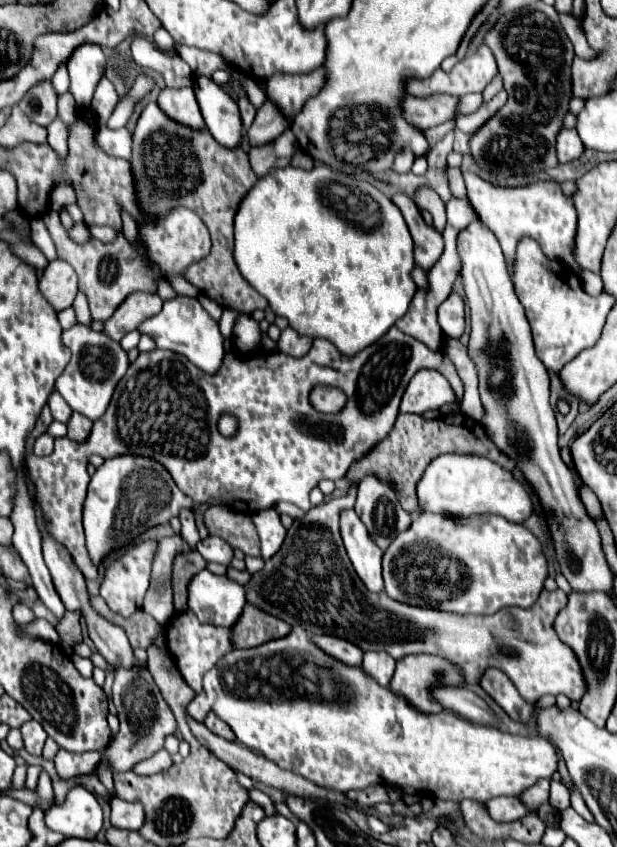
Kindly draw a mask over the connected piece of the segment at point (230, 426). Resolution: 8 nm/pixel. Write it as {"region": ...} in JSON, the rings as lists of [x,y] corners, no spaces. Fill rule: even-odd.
{"region":[[[221,416],[219,418],[219,432],[225,434],[225,436],[233,436],[237,430],[237,420],[233,416]]]}

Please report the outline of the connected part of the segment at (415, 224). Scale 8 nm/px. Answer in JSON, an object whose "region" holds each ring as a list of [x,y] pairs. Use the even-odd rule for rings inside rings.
{"region":[[[399,192],[391,200],[403,212],[403,218],[405,218],[405,222],[409,226],[411,236],[413,236],[415,264],[419,268],[423,268],[425,272],[431,270],[437,264],[439,256],[443,254],[443,238],[441,238],[441,234],[423,220],[421,210],[417,208],[417,204],[411,198],[407,198],[405,194]]]}

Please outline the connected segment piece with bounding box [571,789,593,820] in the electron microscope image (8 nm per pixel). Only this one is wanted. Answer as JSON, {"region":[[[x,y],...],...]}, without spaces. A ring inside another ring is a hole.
{"region":[[[573,789],[571,792],[571,806],[585,818],[585,820],[593,820],[593,814],[589,812],[589,808],[585,806],[585,802],[583,802],[583,798],[581,798],[581,794],[579,794],[579,790]]]}

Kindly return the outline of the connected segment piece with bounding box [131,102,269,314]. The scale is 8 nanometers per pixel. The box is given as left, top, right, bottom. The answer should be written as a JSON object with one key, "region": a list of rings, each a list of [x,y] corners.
{"region":[[[149,102],[141,112],[141,118],[133,134],[133,174],[137,174],[137,190],[145,198],[145,206],[151,210],[171,210],[173,206],[185,206],[199,214],[199,218],[209,228],[213,246],[211,252],[193,264],[187,274],[189,280],[219,306],[235,308],[239,312],[251,314],[255,308],[267,308],[269,302],[263,298],[239,272],[233,248],[233,220],[243,196],[257,182],[247,152],[241,148],[219,146],[211,134],[189,130],[161,114],[155,102]]]}

